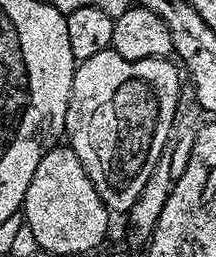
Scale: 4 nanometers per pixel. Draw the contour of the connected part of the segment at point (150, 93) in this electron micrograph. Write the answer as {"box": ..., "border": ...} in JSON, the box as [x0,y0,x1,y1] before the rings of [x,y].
{"box":[64,47,180,213],"border":[[[111,47],[81,61],[74,69],[64,136],[68,147],[74,151],[76,158],[80,158],[88,178],[111,213],[129,213],[131,206],[140,198],[144,186],[148,186],[148,178],[152,178],[156,170],[157,161],[170,136],[174,115],[180,107],[178,70],[179,65],[173,59],[125,60]]]}

